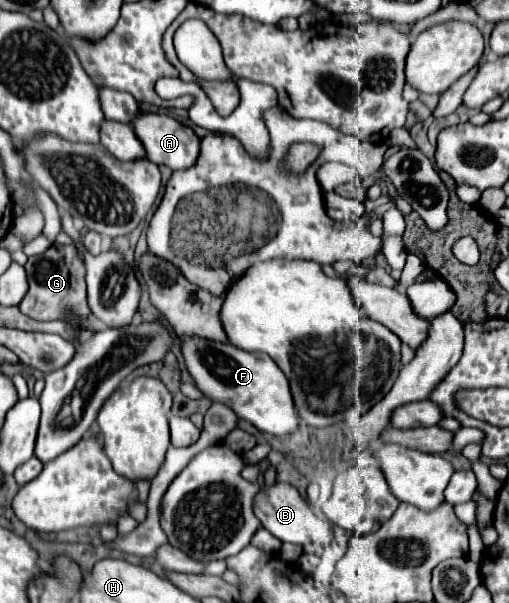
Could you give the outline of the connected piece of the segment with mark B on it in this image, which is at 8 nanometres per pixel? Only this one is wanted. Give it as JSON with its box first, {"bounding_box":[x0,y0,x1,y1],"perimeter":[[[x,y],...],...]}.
{"bounding_box":[256,483,334,549],"perimeter":[[[276,483],[274,487],[262,487],[256,499],[256,513],[258,513],[258,519],[262,521],[262,527],[268,529],[282,543],[294,543],[300,547],[316,545],[318,549],[326,549],[334,543],[332,523],[324,515],[318,515],[316,511],[312,511],[312,507],[288,483]]]}

